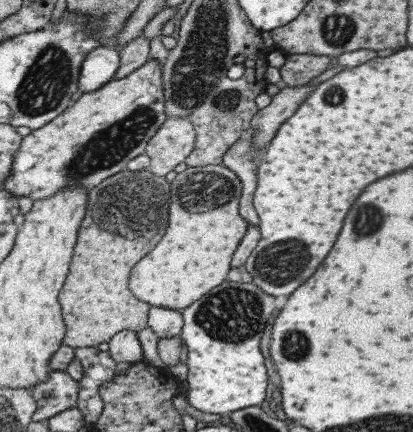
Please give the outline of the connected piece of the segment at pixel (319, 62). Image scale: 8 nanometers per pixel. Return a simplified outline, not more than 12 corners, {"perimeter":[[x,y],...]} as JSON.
{"perimeter":[[287,54],[282,83],[303,86],[328,68],[330,56]]}

